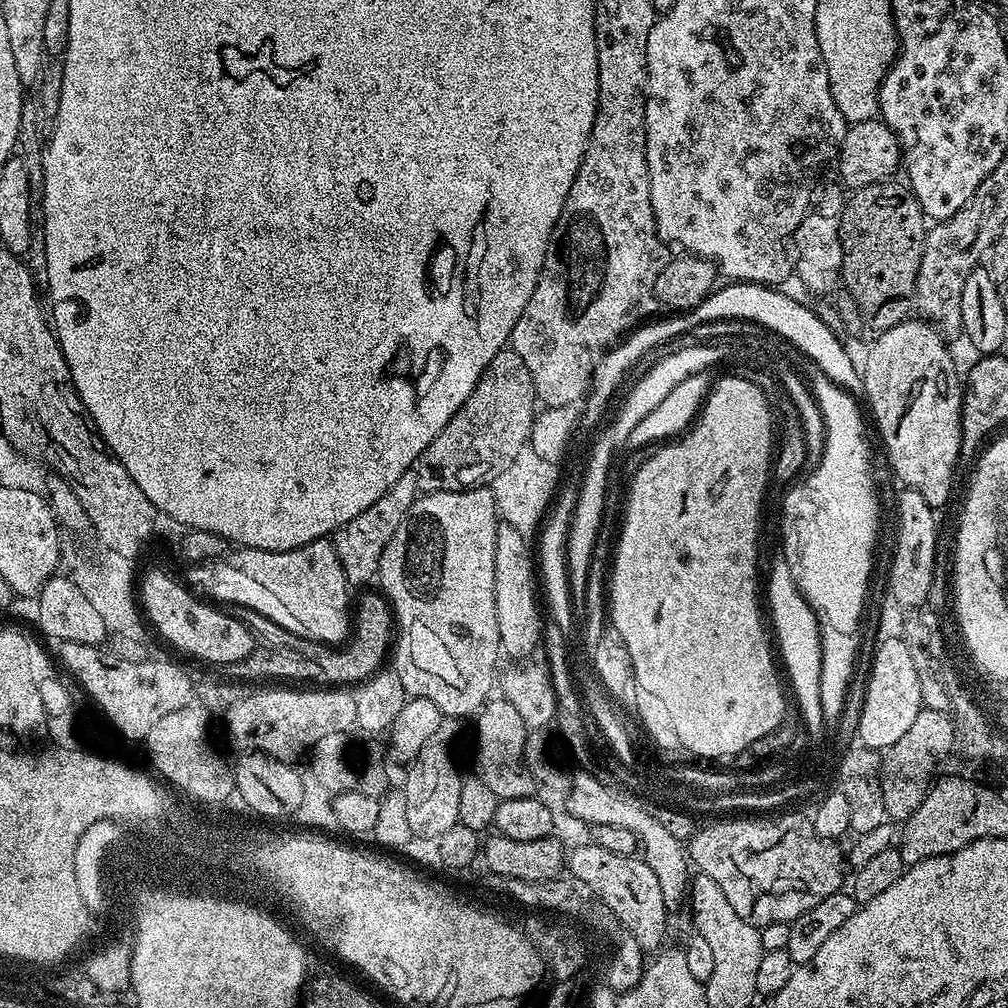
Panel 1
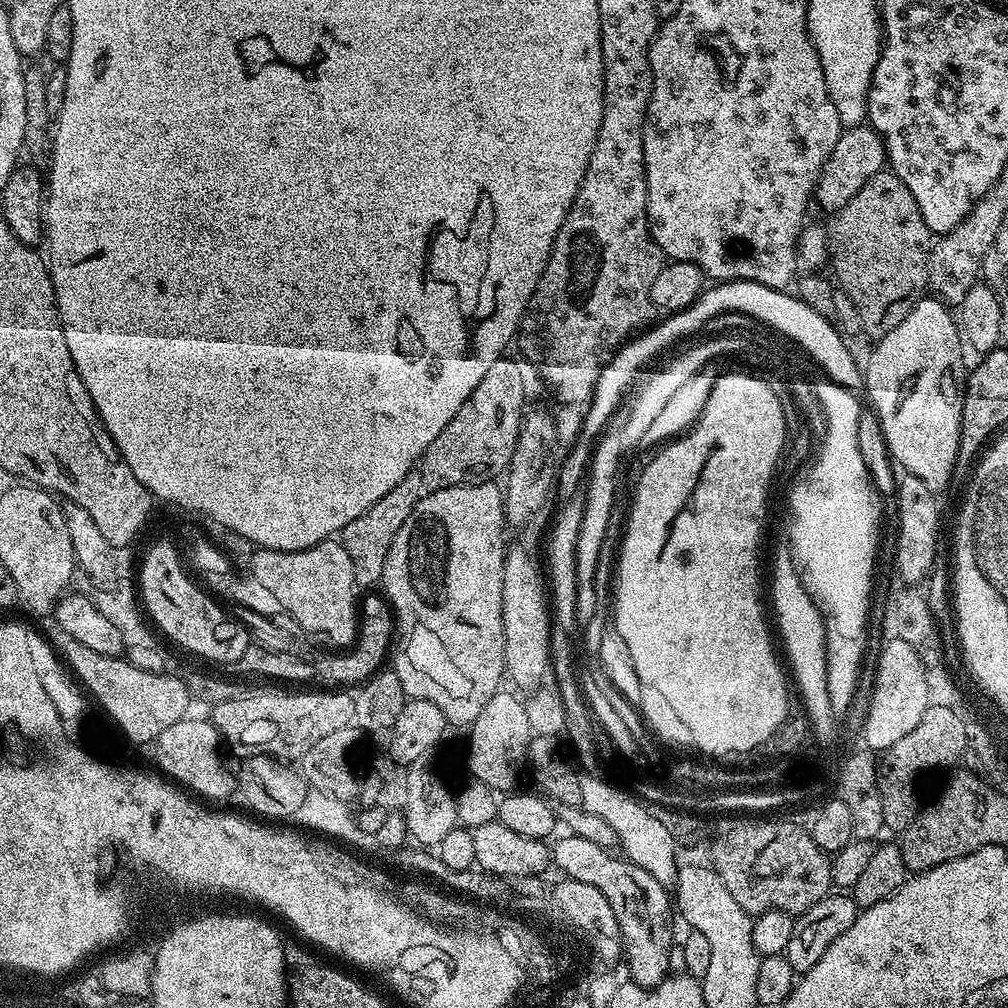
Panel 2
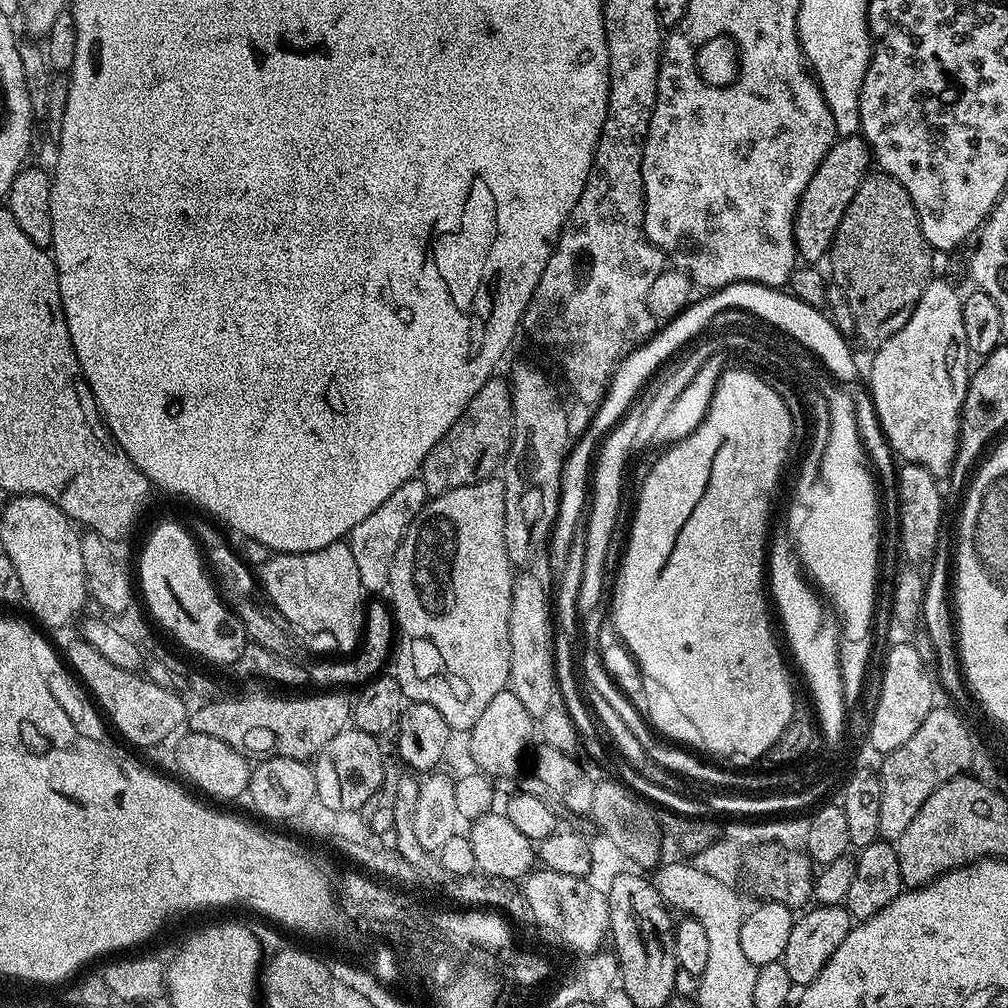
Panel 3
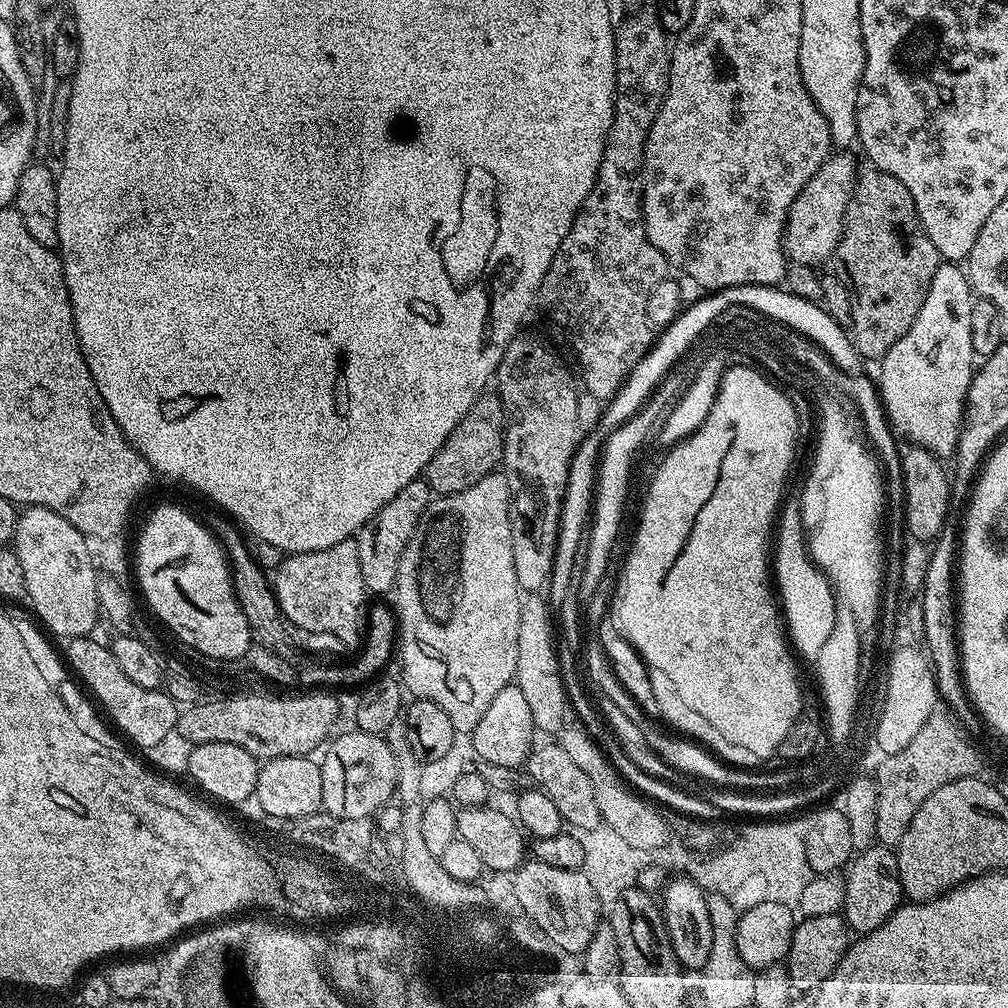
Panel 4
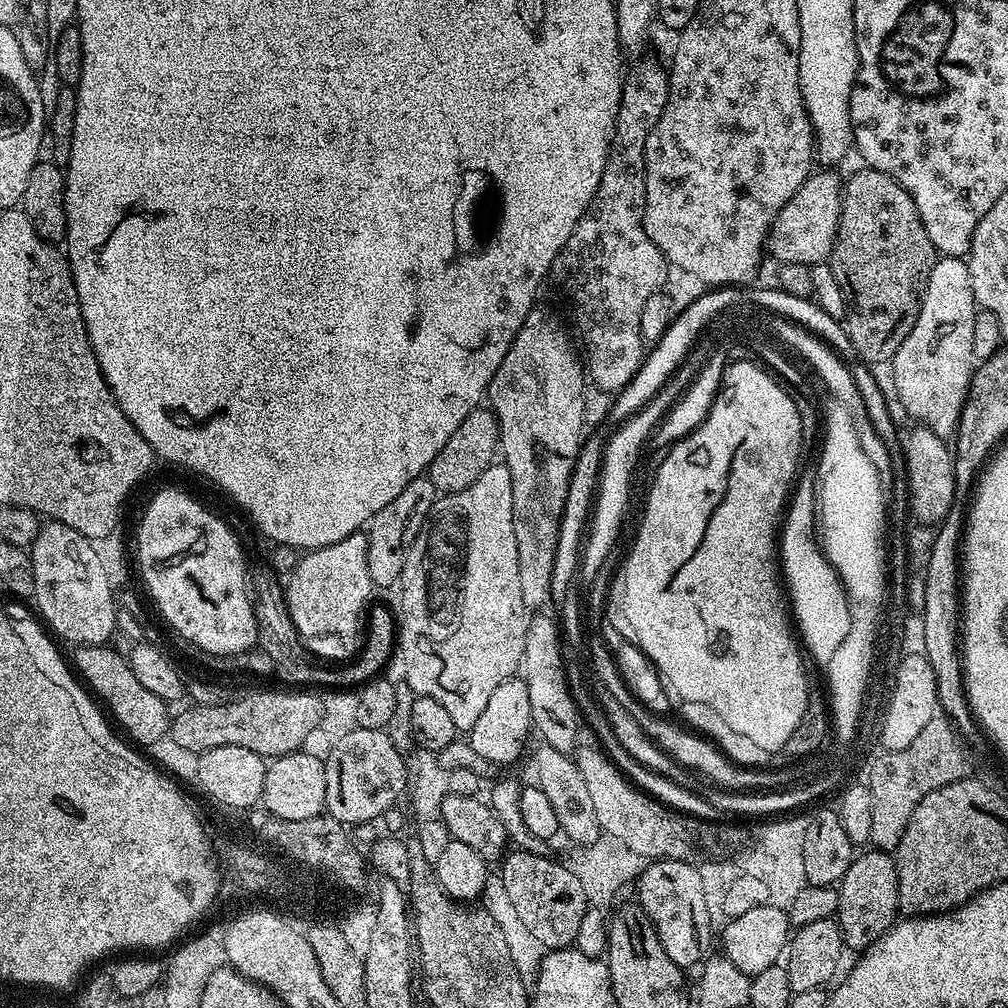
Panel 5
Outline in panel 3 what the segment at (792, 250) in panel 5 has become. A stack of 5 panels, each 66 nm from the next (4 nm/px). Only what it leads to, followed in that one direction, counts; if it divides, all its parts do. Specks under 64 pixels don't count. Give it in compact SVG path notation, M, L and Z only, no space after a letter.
M863 135L840 136L836 143L822 158L818 170L814 170L814 178L806 186L802 198L796 207L796 221L792 229L796 239L796 251L805 261L818 262L829 255L830 248L827 243L816 244L816 240L831 241L836 228L842 222L842 214L846 214L846 206L854 198L858 186L869 175L874 157Z

